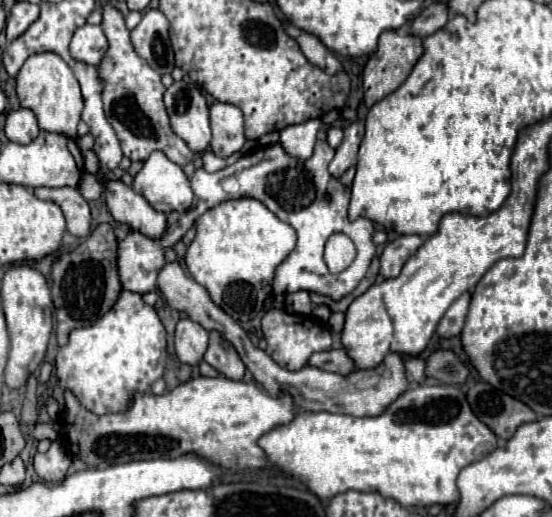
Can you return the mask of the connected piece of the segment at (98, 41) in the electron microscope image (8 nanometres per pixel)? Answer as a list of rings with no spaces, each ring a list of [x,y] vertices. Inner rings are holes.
[[[83,24],[75,30],[71,40],[71,56],[85,64],[97,64],[103,58],[103,48],[107,48],[107,38],[103,30],[95,24]]]

